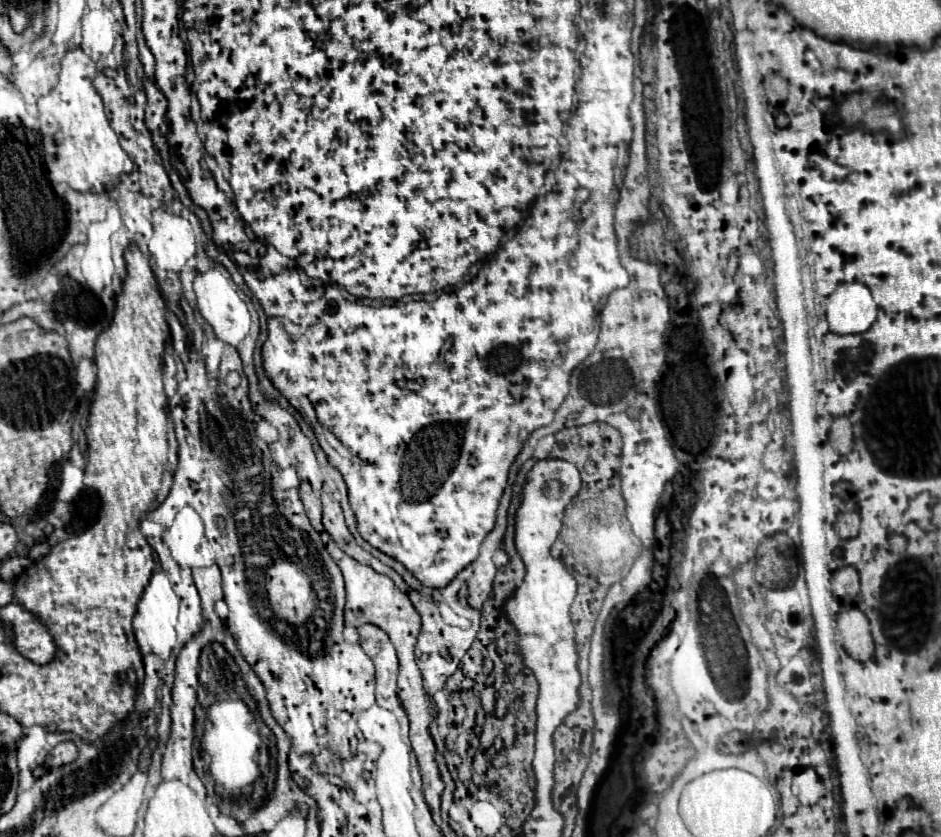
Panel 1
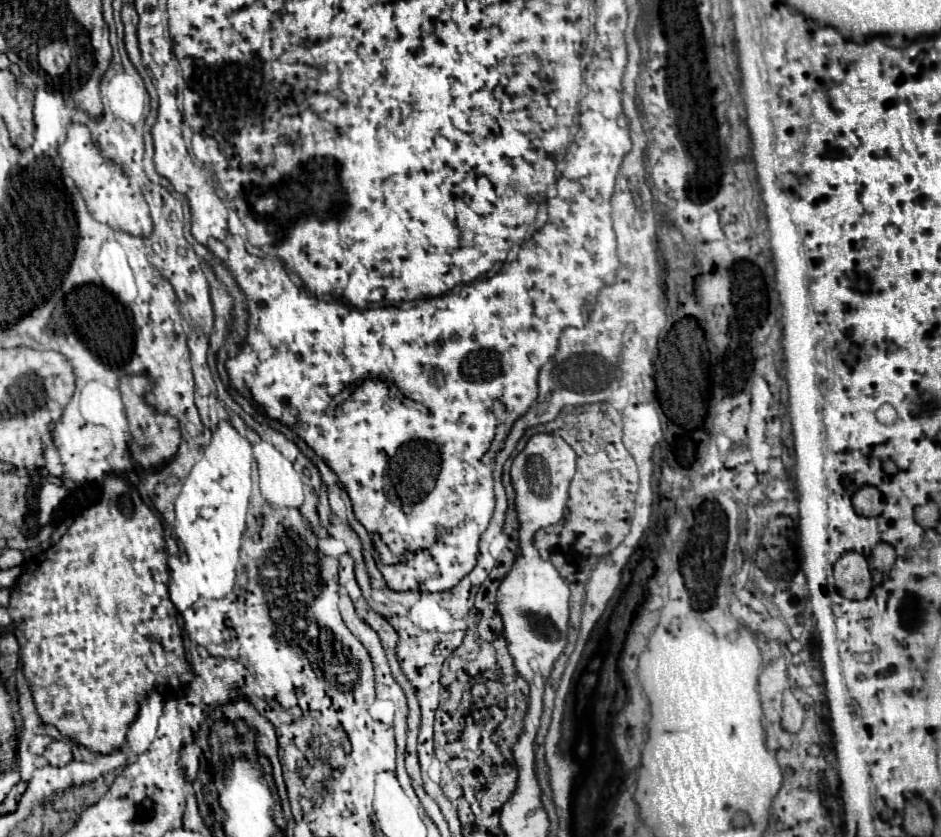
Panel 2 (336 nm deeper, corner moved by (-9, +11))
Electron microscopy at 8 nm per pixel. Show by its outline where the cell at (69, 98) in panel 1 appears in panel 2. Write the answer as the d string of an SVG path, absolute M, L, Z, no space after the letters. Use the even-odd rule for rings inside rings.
M74 123L68 129L68 139L60 149L60 159L64 171L74 179L78 191L82 193L82 199L88 205L90 215L96 221L106 223L112 229L124 231L134 237L148 237L152 233L152 217L138 183L126 177L118 165L102 159L100 151L90 139L90 131L84 125Z

